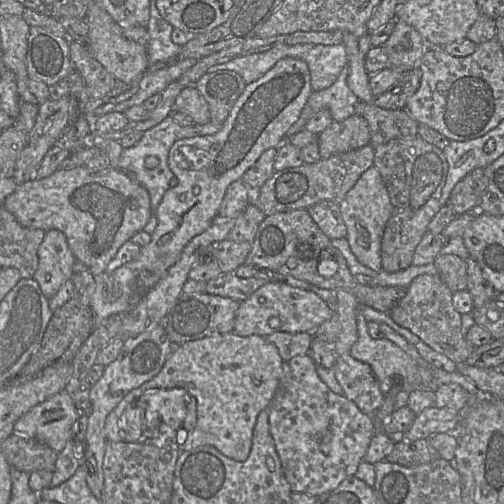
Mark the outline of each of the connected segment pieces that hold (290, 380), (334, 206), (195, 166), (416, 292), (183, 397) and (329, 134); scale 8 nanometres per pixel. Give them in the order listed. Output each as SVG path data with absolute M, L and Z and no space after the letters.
M310 354L298 355L283 362L281 379L268 412L270 434L291 491L314 497L336 489L342 481L356 473L376 432L372 416L361 412L344 395L335 394L322 382Z
M324 200L307 210L314 222L331 240L346 237L347 228L340 212L339 203Z
M293 57L283 58L261 78L247 84L220 131L213 135L183 138L172 145L168 156L168 167L178 179L178 184L165 192L157 208L158 223L151 234L150 243L142 247L140 254L131 262L95 277L96 287L91 297L95 325L114 314L129 312L143 297L137 293L140 276L150 274L162 277L178 261L183 249L192 238L212 225L217 219L228 186L241 179L265 150L278 148L287 139L289 129L298 120L312 92L310 71L306 62Z
M421 274L410 283L406 296L393 307L390 316L431 349L459 365L466 362L475 347L461 333L462 314L453 306L453 293L439 276Z
M184 387L150 389L137 399L137 404L144 410L144 425L146 427L158 432L161 428L169 427L169 429L175 430L176 440L178 430L188 432L193 430L196 425L196 400Z
M354 114L342 122L335 122L318 135L319 153L326 159L370 144L369 124Z

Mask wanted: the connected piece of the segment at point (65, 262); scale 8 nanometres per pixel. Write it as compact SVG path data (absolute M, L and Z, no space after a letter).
M56 229L46 231L38 248L38 268L32 278L48 299L71 278L75 261L65 235Z

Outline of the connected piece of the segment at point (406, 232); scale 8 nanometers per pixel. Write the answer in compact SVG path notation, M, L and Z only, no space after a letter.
M417 135L378 146L374 154L374 167L383 178L392 204L392 215L386 223L381 241L382 270L397 272L412 265L417 245L442 207L441 194L449 164L443 150Z

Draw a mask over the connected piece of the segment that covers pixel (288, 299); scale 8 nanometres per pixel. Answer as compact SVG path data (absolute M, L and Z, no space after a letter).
M268 282L248 299L240 302L233 332L238 336L267 337L275 332L291 334L306 332L314 336L314 331L334 315L335 311L315 292L285 283Z

